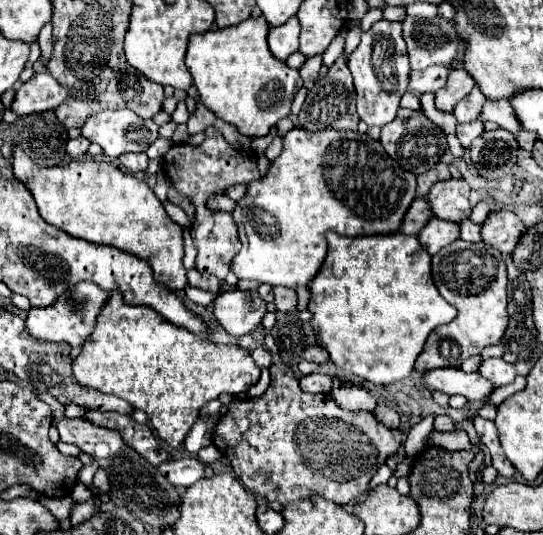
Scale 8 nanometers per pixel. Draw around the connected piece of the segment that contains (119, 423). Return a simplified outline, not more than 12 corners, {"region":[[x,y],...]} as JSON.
{"region":[[88,411],[88,421],[118,429],[122,439],[154,467],[170,459],[158,451],[148,425],[116,411]]}

